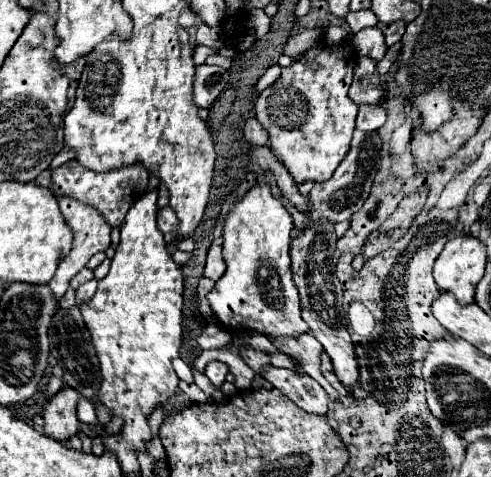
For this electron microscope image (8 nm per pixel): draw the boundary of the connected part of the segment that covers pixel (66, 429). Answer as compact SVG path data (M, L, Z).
M68 385L48 399L42 417L46 421L44 427L50 437L64 441L80 431L80 421L76 415L78 399L80 399L80 393L72 391L72 387Z

